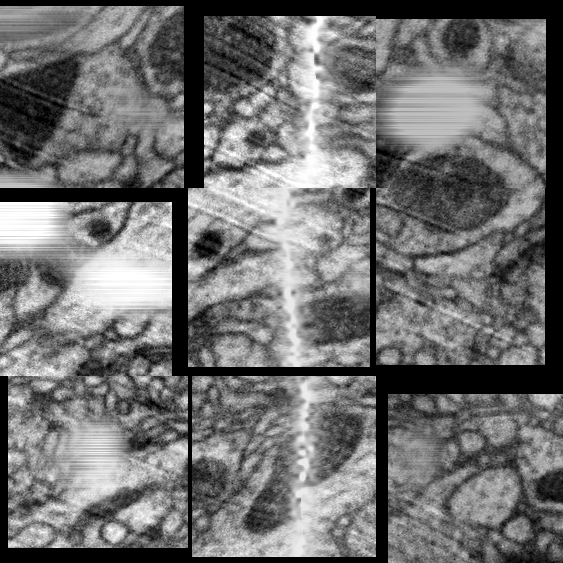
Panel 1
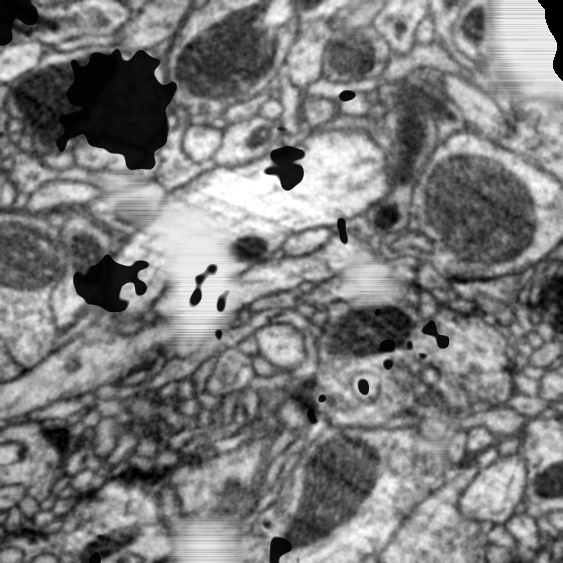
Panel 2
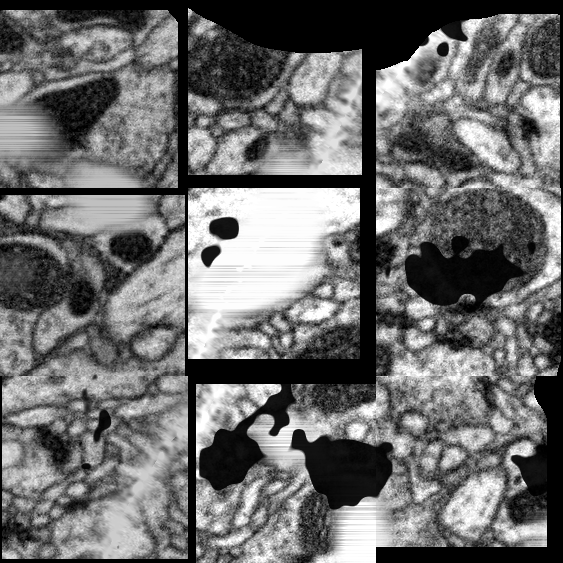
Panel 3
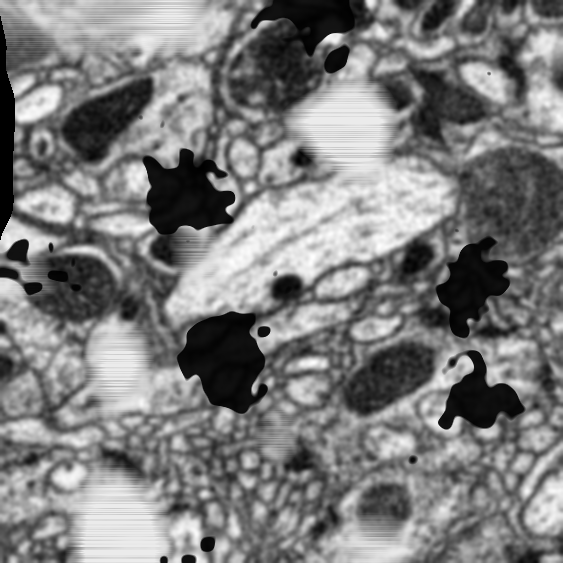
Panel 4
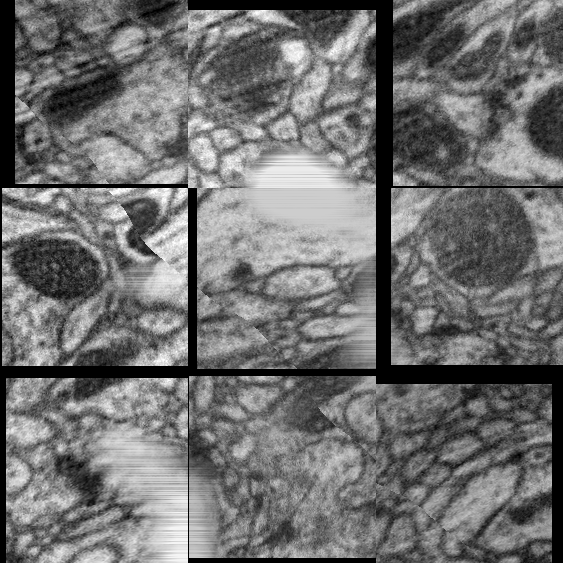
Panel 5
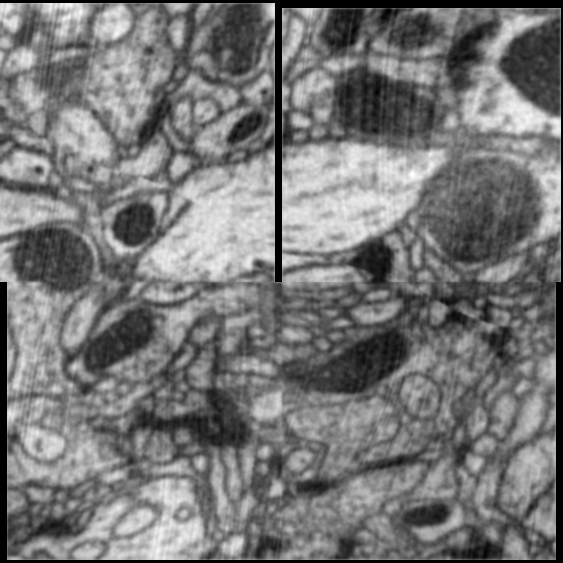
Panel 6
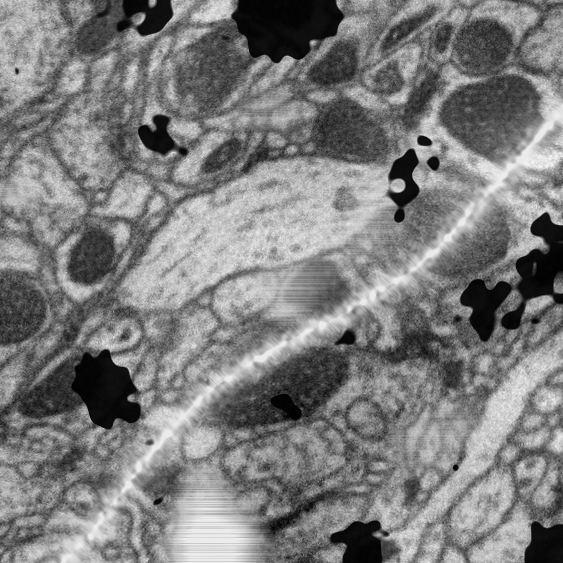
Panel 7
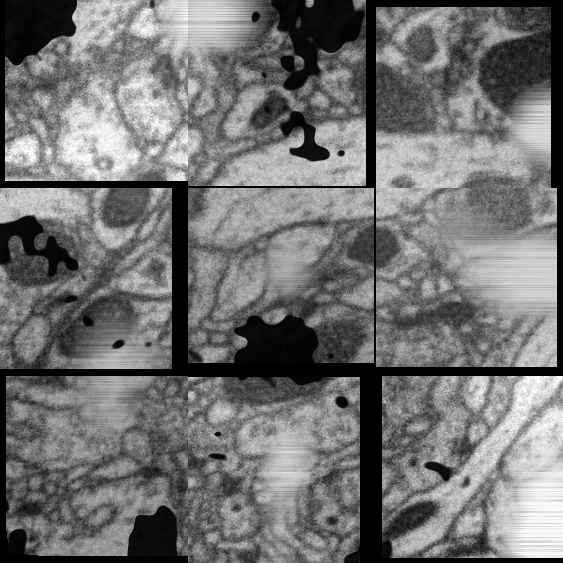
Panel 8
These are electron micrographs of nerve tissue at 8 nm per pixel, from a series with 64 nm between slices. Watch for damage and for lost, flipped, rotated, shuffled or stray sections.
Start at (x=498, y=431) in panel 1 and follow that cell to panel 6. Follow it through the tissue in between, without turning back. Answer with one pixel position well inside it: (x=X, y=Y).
(x=502, y=418)

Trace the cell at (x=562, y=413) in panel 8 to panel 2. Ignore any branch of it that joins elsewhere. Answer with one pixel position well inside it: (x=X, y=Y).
(x=496, y=492)

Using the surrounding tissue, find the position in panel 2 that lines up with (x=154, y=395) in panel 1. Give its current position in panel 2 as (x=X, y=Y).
(x=180, y=410)

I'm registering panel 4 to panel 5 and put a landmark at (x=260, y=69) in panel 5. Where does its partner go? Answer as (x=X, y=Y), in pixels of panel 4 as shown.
(x=299, y=52)

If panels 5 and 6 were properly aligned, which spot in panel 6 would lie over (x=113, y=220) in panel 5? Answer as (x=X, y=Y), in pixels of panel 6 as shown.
(x=100, y=209)

